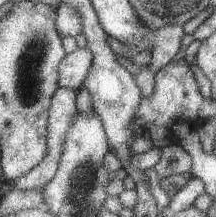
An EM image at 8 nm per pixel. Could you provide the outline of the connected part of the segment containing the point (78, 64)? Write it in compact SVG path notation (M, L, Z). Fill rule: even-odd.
M88 47L67 53L60 65L60 85L79 90L84 87L94 62L94 53Z

